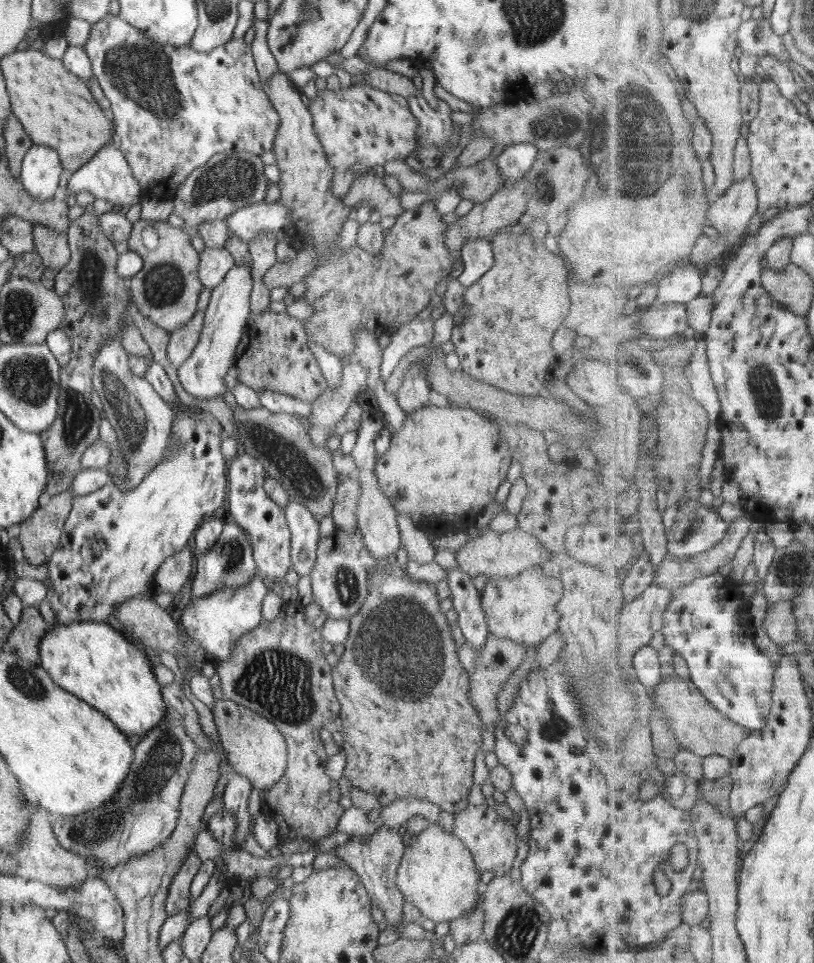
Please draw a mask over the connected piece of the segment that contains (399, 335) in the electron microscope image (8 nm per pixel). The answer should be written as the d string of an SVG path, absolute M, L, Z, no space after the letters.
M414 319L391 332L391 343L382 351L380 363L380 381L386 382L396 368L399 360L412 348L424 346L431 342L434 336L433 319Z

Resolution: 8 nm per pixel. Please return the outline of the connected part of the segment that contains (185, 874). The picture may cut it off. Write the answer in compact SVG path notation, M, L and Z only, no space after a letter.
M192 844L169 886L165 902L165 911L168 917L189 908L192 903L191 882L199 871L201 863L202 860L194 850L194 844Z

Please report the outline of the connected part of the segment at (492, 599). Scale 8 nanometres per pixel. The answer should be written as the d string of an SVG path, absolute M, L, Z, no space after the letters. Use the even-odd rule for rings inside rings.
M516 570L510 574L520 574L522 576L512 576L512 578L500 577L497 579L490 578L484 586L482 592L481 606L489 626L489 632L499 636L500 638L507 638L521 645L528 647L542 644L545 638L558 629L558 621L560 614L556 611L556 605L563 596L563 584L560 578L549 577L552 574L545 574L544 576L534 576L536 572L524 572L523 570Z

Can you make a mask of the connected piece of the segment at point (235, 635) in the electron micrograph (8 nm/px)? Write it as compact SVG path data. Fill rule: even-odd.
M256 575L242 588L236 588L236 590L222 588L216 594L210 594L210 596L204 596L202 600L198 598L196 602L186 604L180 618L182 626L187 636L195 644L199 644L203 652L211 655L210 660L213 663L228 660L235 649L236 641L260 624L261 603L266 594L268 590L262 578Z

